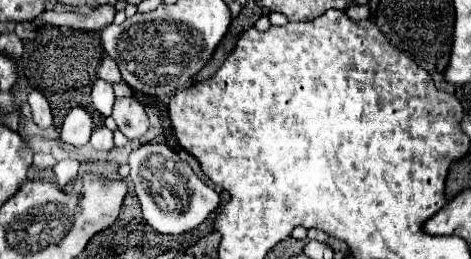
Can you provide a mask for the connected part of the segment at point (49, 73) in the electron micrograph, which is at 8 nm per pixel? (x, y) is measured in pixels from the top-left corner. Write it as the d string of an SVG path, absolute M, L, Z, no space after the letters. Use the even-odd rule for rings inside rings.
M45 24L39 28L37 40L23 42L25 52L17 60L17 70L19 76L25 76L29 86L39 90L47 100L53 110L55 126L59 128L63 118L71 108L83 108L91 114L95 126L103 126L103 116L93 108L91 104L91 88L97 78L97 70L103 58L103 46L99 40L99 34L89 34L89 32L79 32L73 28L65 26L51 26Z

